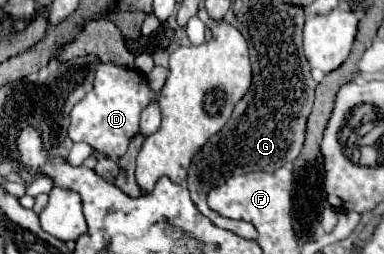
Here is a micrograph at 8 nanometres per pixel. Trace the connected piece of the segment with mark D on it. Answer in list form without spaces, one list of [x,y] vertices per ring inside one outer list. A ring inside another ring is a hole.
[[[98,64],[94,88],[88,92],[70,114],[72,142],[88,142],[98,154],[108,158],[124,156],[132,136],[140,130],[140,112],[154,98],[142,74],[114,64]]]

